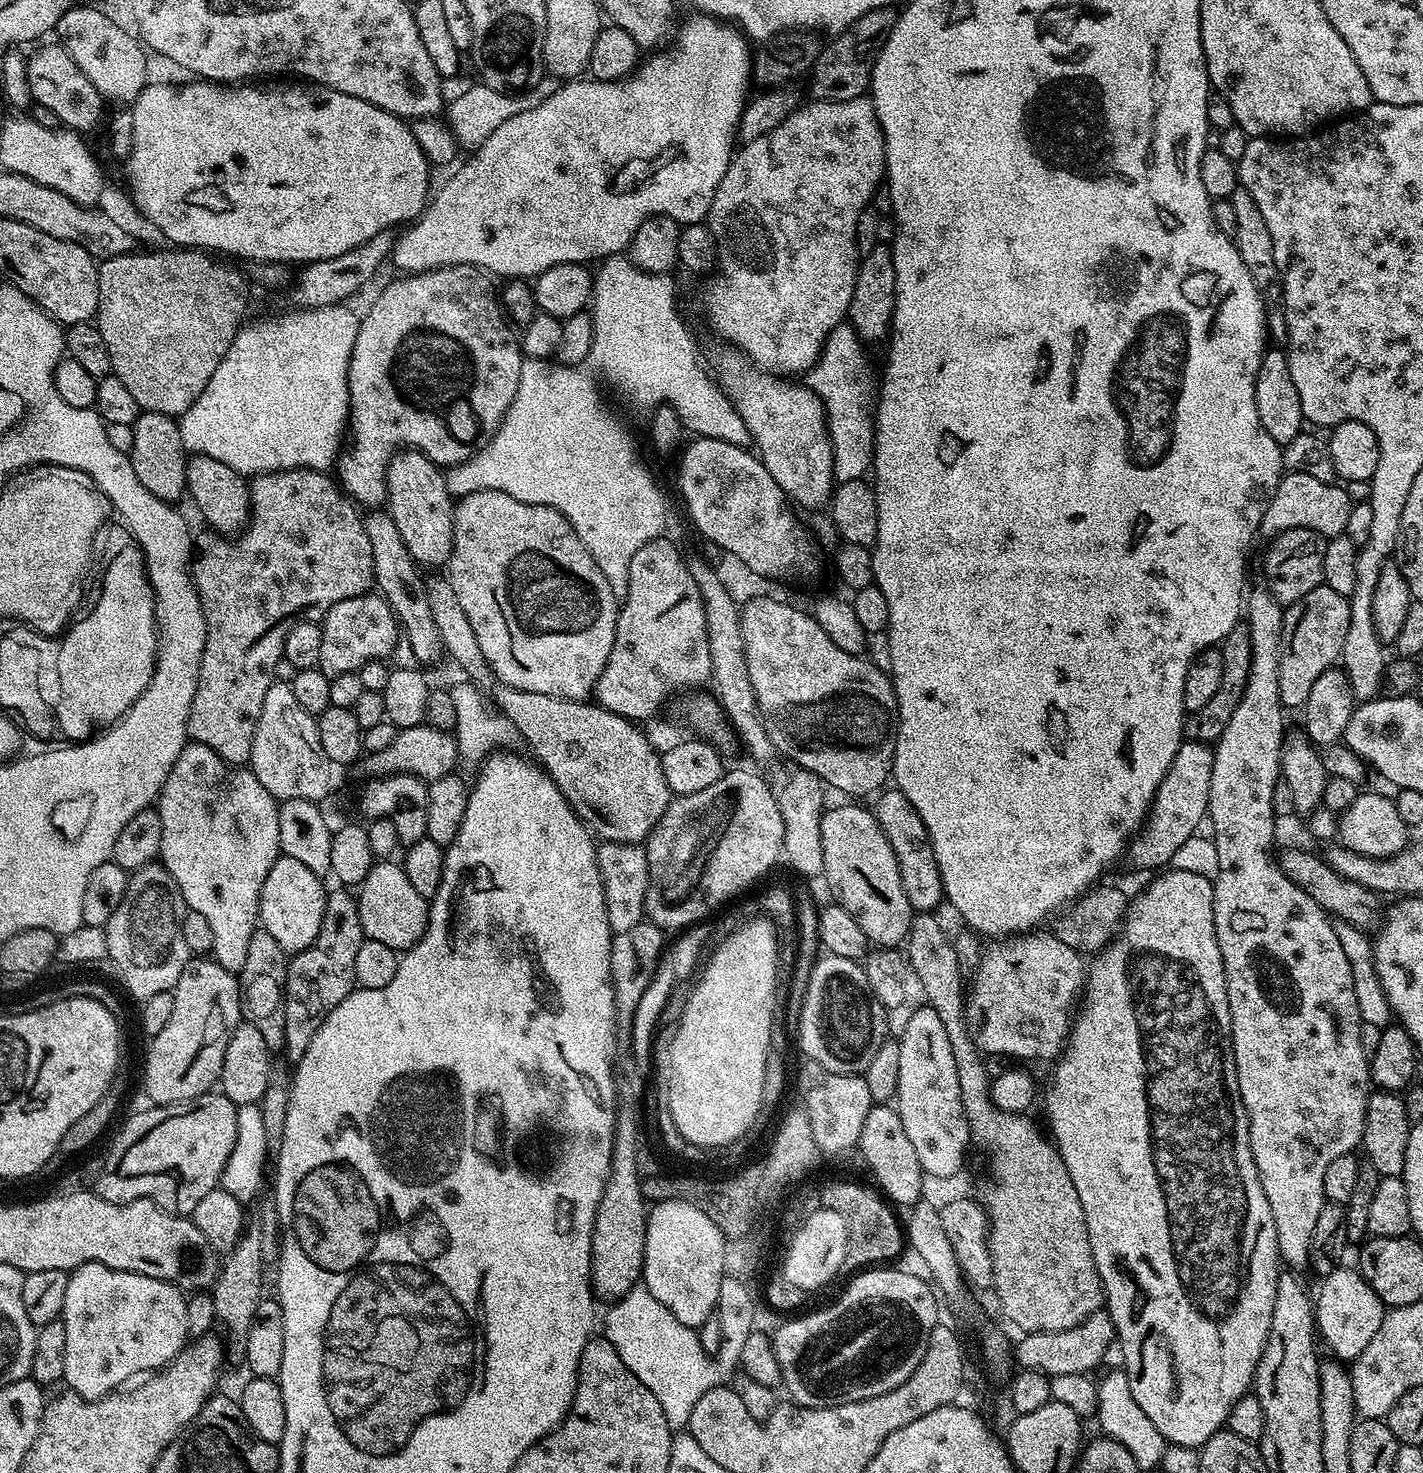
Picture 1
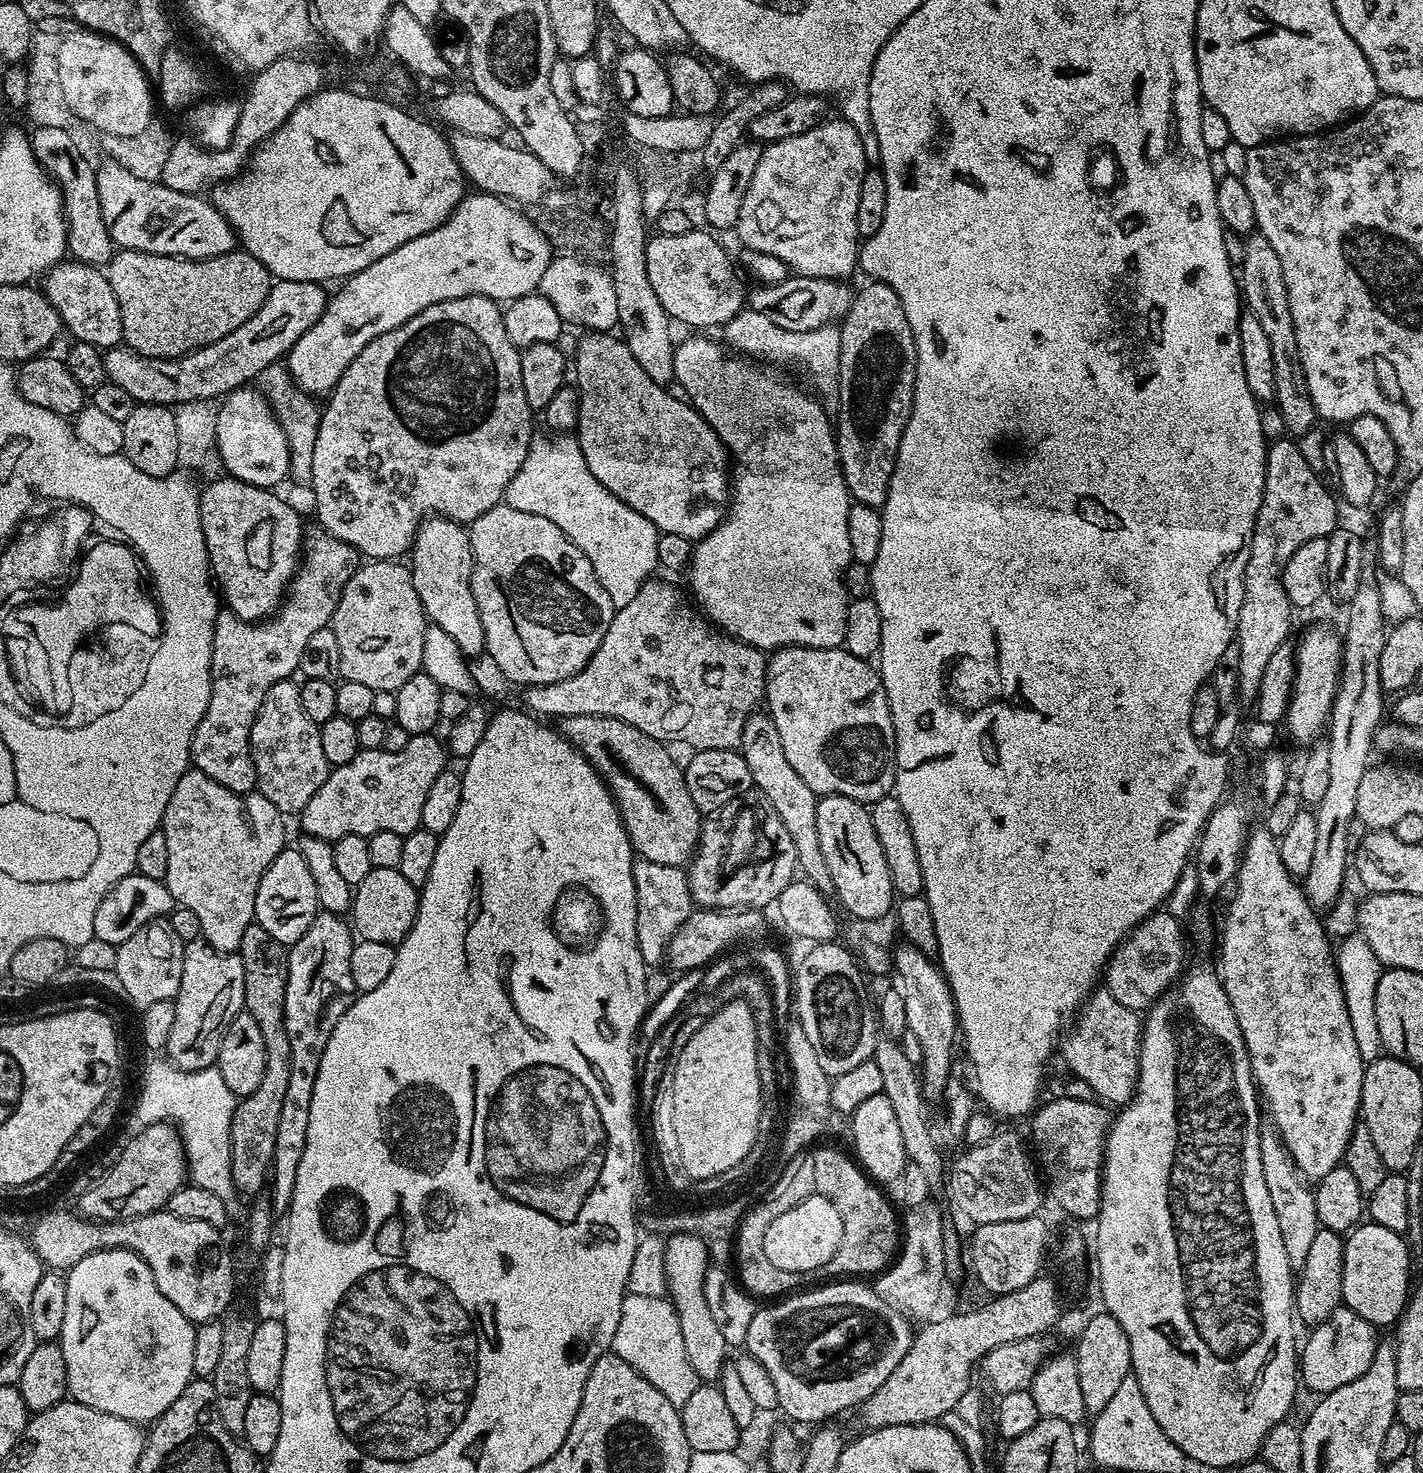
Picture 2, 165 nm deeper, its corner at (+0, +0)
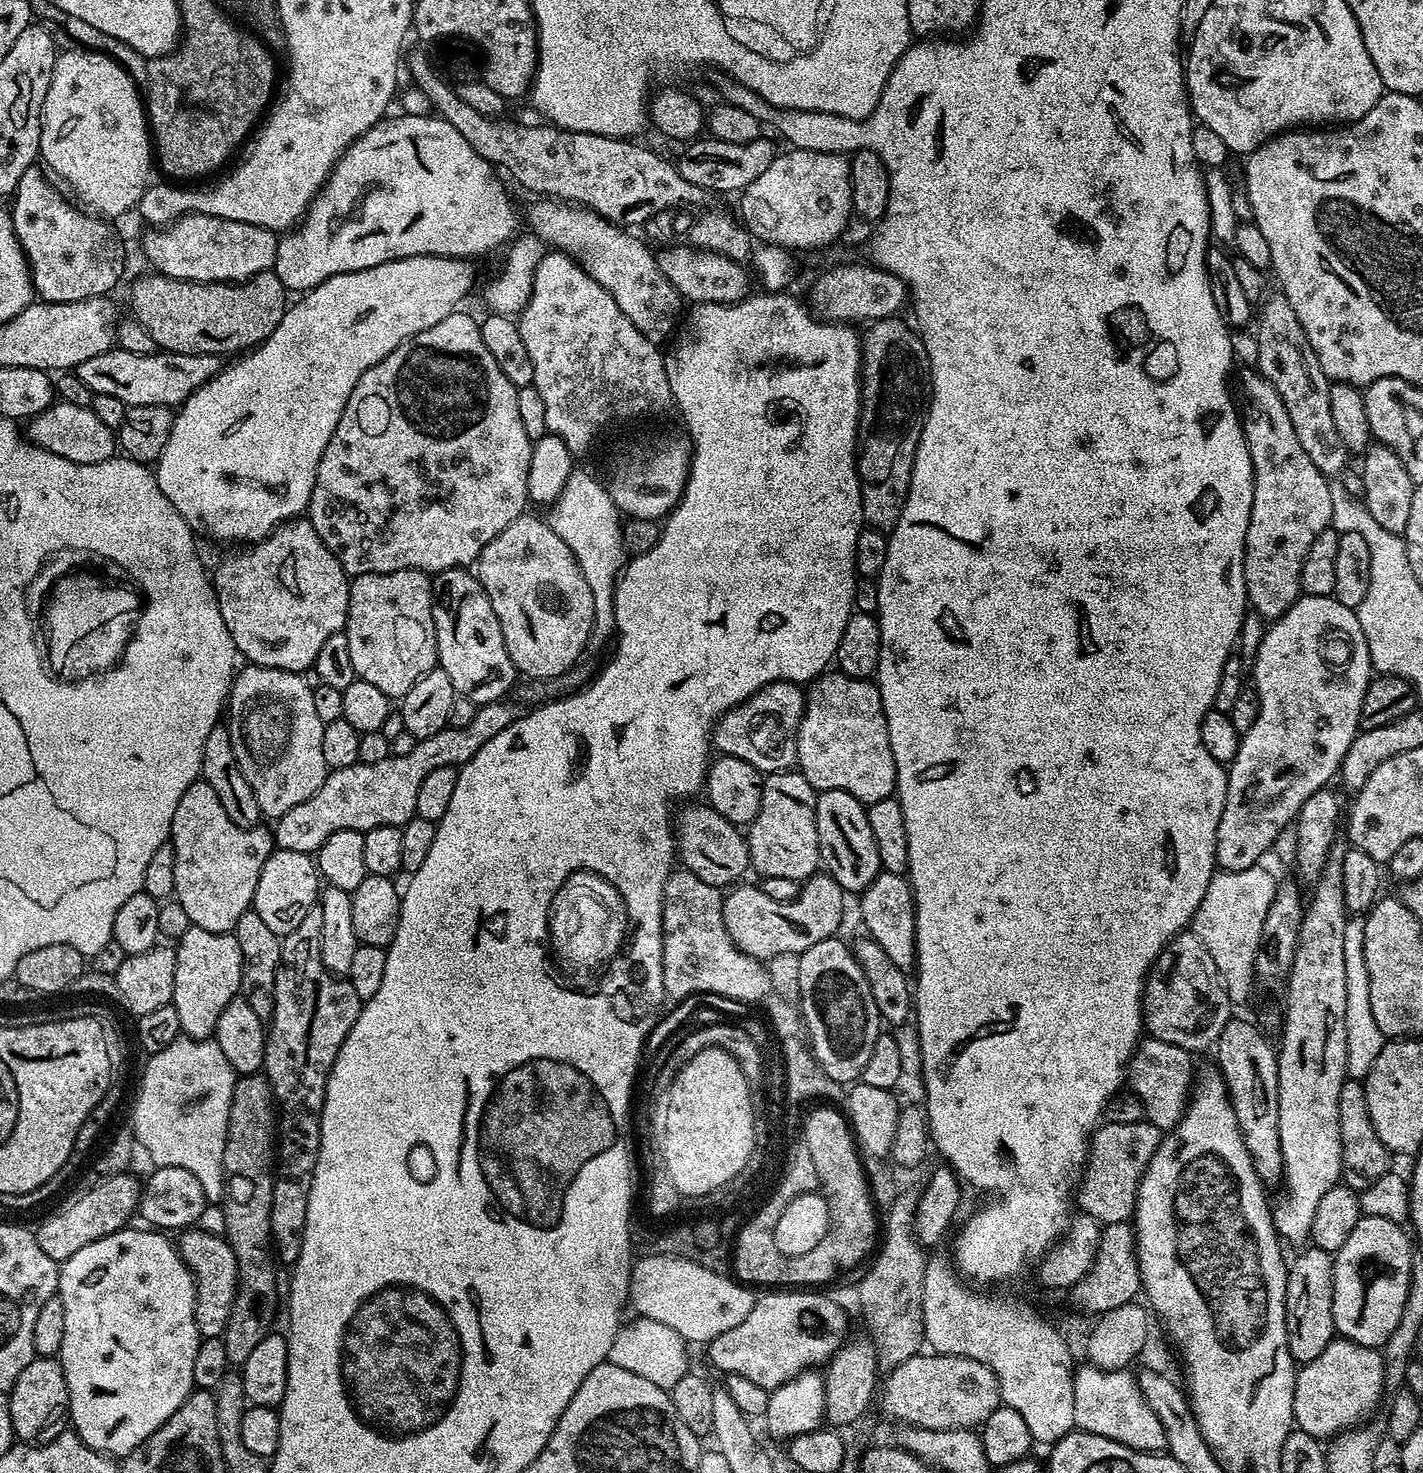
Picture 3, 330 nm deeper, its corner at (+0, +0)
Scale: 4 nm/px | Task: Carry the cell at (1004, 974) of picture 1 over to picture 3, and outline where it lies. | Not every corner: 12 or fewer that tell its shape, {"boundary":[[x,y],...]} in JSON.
{"boundary":[[1141,1039],[1126,1084],[1146,1120],[1171,1130],[1188,1110],[1193,1053]]}

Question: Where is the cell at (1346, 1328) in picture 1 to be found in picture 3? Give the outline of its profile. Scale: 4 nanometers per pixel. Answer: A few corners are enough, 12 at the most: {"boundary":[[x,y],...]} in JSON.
{"boundary":[[1333,1338],[1296,1373],[1292,1419],[1324,1442],[1386,1392],[1384,1357]]}

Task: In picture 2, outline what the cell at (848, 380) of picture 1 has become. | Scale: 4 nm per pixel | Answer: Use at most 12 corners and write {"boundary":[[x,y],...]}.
{"boundary":[[743,308],[725,326],[735,351],[786,360],[821,399],[839,397],[835,323],[783,330]]}

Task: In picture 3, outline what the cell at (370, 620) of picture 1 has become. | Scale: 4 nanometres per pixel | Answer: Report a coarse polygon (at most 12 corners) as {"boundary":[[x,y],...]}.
{"boundary":[[351,577],[356,679],[403,698],[437,667],[432,581]]}

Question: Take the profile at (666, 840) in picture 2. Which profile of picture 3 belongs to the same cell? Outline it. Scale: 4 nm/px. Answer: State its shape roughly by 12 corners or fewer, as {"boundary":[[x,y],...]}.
{"boundary":[[711,805],[679,813],[683,869],[726,888],[749,871],[745,835]]}

